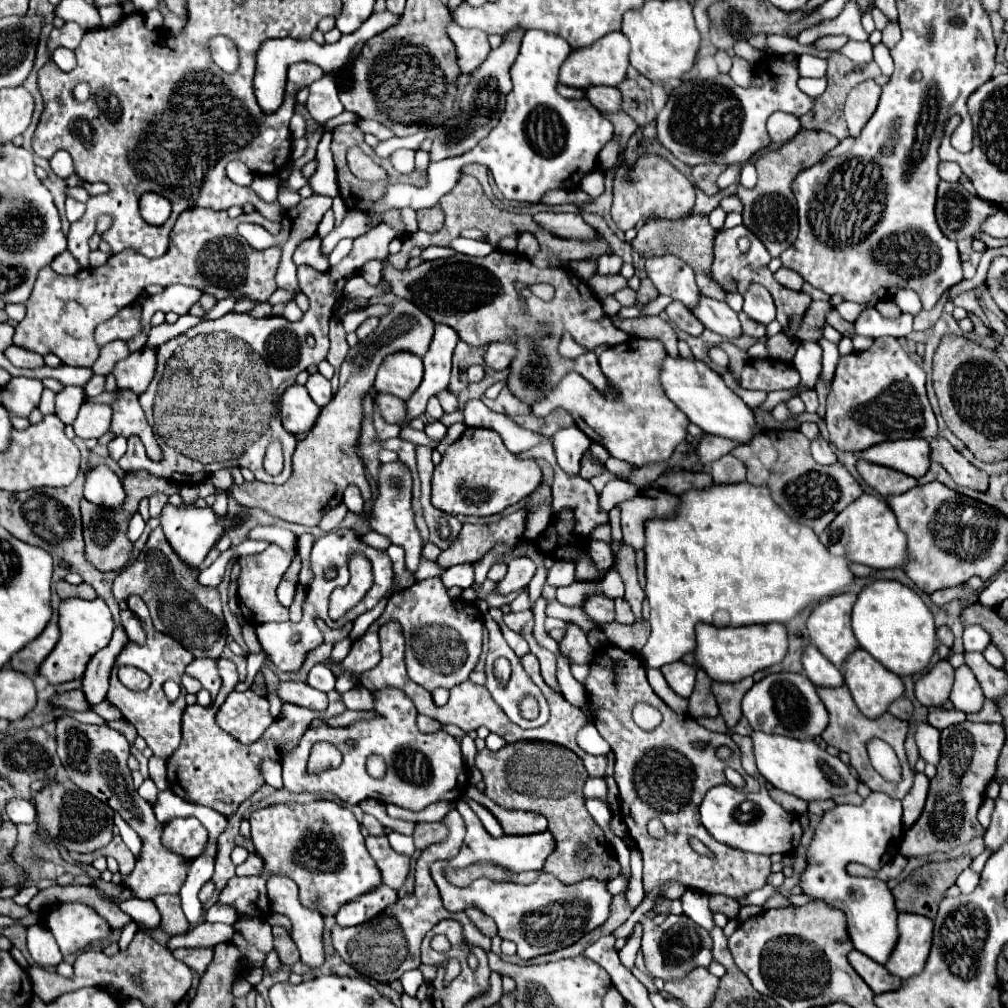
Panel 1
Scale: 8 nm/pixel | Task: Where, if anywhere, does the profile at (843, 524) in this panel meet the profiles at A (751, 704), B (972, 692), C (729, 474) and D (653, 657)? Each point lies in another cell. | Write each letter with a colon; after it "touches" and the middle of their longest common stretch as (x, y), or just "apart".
A: apart
B: apart
C: apart
D: touches (831, 552)

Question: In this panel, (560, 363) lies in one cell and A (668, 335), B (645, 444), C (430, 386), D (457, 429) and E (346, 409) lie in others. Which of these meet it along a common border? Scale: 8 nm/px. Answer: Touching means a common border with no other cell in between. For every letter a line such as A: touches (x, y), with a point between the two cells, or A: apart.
A: touches (621, 329)
B: touches (587, 382)
C: touches (451, 328)
D: apart
E: touches (418, 308)

